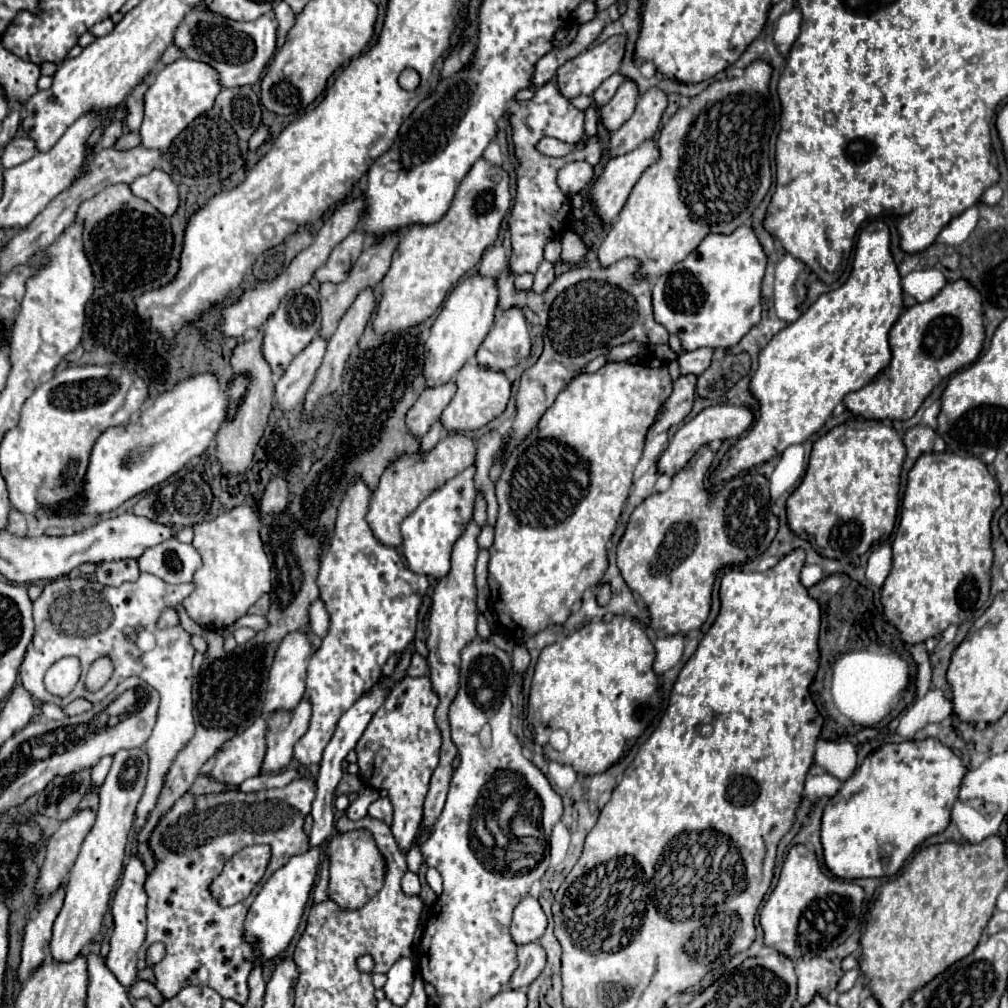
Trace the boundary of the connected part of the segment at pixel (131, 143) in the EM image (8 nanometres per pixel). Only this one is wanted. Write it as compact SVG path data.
M124 134L118 142L116 142L116 150L130 150L130 148L136 148L140 146L140 134Z

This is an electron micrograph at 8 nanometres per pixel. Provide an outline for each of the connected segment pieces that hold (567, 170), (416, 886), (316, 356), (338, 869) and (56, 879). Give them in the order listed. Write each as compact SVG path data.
M570 162L558 172L558 186L570 196L588 188L594 180L594 166L588 162Z
M406 872L404 878L402 878L402 890L404 890L406 894L418 894L418 892L420 892L420 880L418 880L418 874Z
M316 336L302 354L298 354L286 368L286 374L276 384L276 400L282 410L292 410L310 390L318 368L322 366L328 340Z
M356 830L336 834L326 850L326 858L330 862L330 882L328 882L328 896L338 904L342 910L358 910L362 908L380 888L384 882L384 858L376 848L370 832Z
M84 808L72 814L70 818L66 818L52 834L46 846L46 854L38 878L38 894L42 898L48 898L64 882L64 878L68 876L70 868L76 862L80 844L90 832L94 820L96 820L96 812Z

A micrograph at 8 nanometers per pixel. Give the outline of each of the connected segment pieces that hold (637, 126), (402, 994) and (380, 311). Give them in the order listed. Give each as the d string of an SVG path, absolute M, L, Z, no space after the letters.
M658 86L646 90L638 100L632 118L612 134L610 156L626 154L638 148L644 140L652 138L658 132L658 124L666 106L668 106L668 94L664 90L660 90Z
M402 957L390 970L388 970L388 982L384 984L386 998L396 1004L404 1006L412 994L412 982L414 982L414 961L410 957Z
M480 158L472 170L468 172L468 176L462 180L456 198L450 206L450 210L446 212L446 216L434 224L412 224L404 230L404 236L400 236L400 244L392 256L392 266L384 276L384 288L382 288L382 300L376 308L376 318L374 318L374 330L378 334L390 332L390 330L406 330L410 326L420 324L422 320L430 318L440 304L446 300L446 296L450 294L450 290L458 284L458 280L472 268L476 268L476 264L482 258L482 252L494 244L494 240L498 238L498 230L500 224L504 220L504 216L510 210L510 176L504 168L490 164L488 160Z

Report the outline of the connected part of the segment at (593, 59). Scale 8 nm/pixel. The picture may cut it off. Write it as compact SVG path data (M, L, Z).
M612 36L606 42L584 50L558 68L558 90L566 98L580 94L592 96L594 90L620 70L626 48L626 36Z

